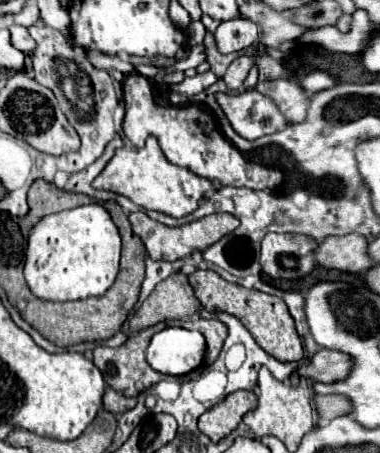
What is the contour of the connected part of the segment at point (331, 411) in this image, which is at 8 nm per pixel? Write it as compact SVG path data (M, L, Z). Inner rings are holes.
M315 394L313 402L315 402L315 408L317 408L317 414L325 420L333 420L337 416L351 414L351 410L353 410L347 396L321 396L321 394Z

